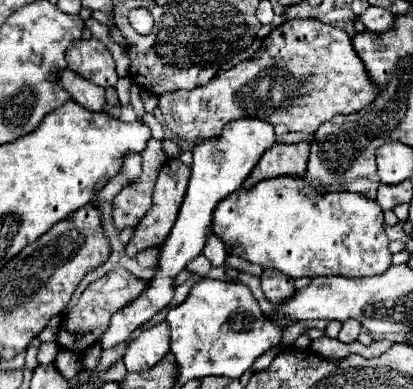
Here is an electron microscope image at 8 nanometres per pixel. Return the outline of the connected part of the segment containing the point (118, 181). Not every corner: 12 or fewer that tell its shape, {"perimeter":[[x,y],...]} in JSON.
{"perimeter":[[126,154],[122,172],[92,202],[112,200],[140,176],[140,156]]}

